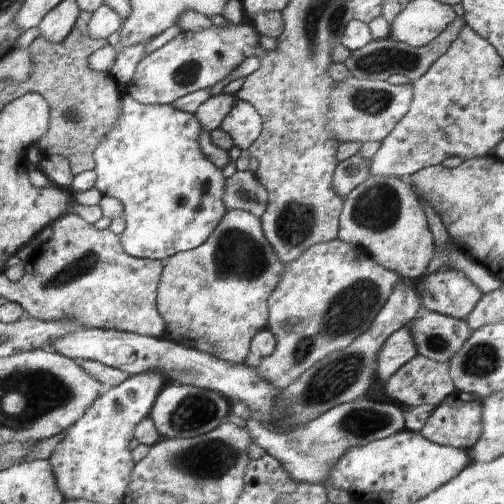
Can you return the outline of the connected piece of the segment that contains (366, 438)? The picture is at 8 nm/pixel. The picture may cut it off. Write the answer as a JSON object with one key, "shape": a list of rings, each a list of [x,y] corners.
{"shape":[[[364,396],[334,407],[310,423],[296,427],[292,432],[276,434],[260,420],[252,417],[247,420],[250,436],[254,444],[264,449],[288,470],[288,478],[294,482],[312,482],[323,484],[328,478],[330,466],[342,458],[350,448],[364,446],[370,441],[386,438],[406,429],[406,409],[397,403],[378,402]]]}

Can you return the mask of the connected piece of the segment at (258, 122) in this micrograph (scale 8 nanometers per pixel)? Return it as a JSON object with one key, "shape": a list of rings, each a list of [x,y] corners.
{"shape":[[[237,99],[221,124],[221,129],[232,137],[236,147],[248,150],[260,138],[263,126],[264,121],[254,105]]]}

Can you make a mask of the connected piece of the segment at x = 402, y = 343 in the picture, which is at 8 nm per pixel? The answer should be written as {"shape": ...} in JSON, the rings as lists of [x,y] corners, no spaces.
{"shape":[[[408,326],[400,328],[390,335],[386,344],[382,346],[382,350],[378,352],[376,377],[385,384],[388,378],[411,358],[414,358],[417,352],[417,345],[414,344],[414,336],[410,328]]]}

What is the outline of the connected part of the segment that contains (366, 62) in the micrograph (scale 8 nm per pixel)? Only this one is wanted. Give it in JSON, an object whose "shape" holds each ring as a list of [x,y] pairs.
{"shape":[[[456,17],[452,24],[448,24],[432,42],[422,47],[412,47],[406,43],[388,39],[372,39],[364,47],[353,50],[344,62],[350,74],[357,79],[373,79],[374,81],[387,81],[392,75],[407,76],[411,82],[416,82],[427,70],[448,50],[450,44],[458,38],[460,30],[464,28],[464,17]]]}

